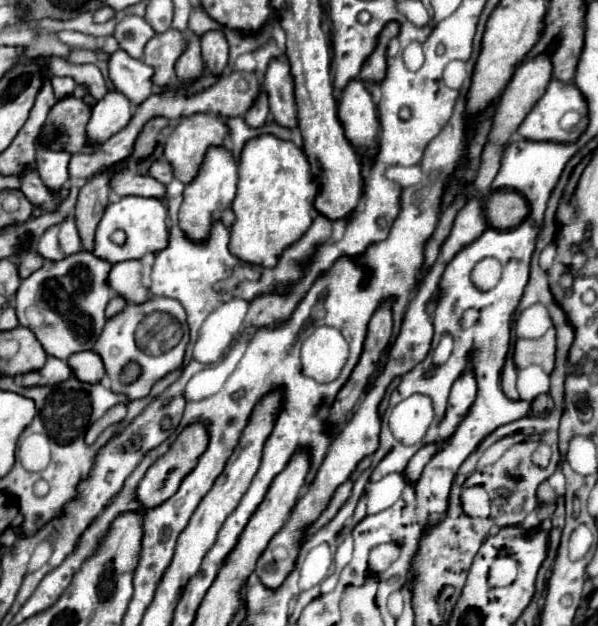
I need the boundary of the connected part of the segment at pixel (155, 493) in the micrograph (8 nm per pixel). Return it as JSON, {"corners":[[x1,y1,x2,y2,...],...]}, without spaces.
{"corners":[[195,424,195,426,187,426,179,436,177,440,171,444,171,450,159,458,145,474,145,478,141,480,141,484,137,486,137,498,141,500,141,504,145,508,153,508,153,506,159,506,161,502,165,502,169,496,173,496,183,480,183,476,187,472,191,472,191,468,195,466,197,462,197,456,205,450,207,446,207,432,205,432,205,426,201,424]]}

